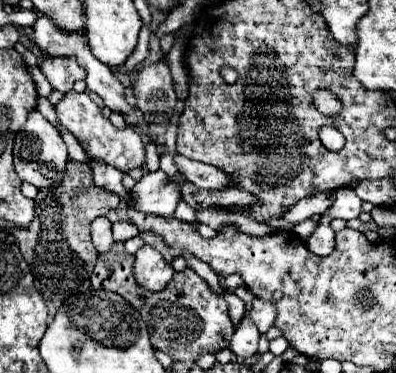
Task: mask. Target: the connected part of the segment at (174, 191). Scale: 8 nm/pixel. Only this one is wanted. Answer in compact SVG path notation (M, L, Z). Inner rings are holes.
M158 170L148 172L130 188L132 206L142 210L144 214L154 214L162 218L170 218L180 202L180 186L172 184L170 178Z

